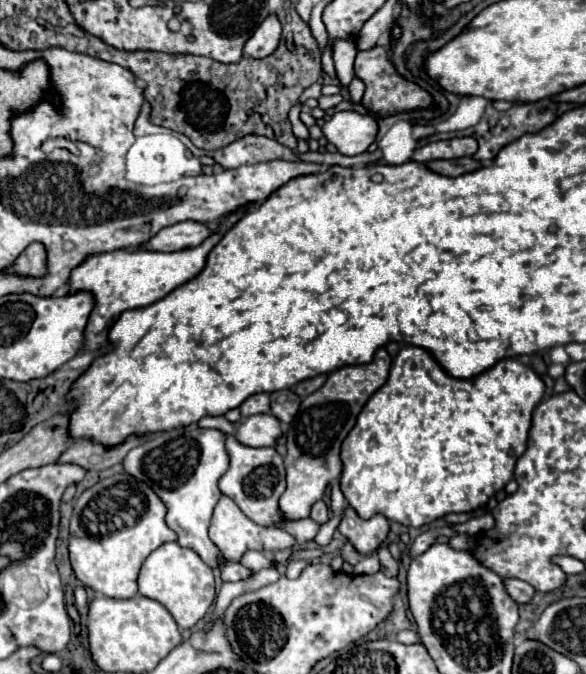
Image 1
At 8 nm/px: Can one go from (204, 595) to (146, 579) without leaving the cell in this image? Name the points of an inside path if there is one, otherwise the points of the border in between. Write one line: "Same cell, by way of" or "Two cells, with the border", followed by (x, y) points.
Same cell, by way of (192, 594), (186, 580)

